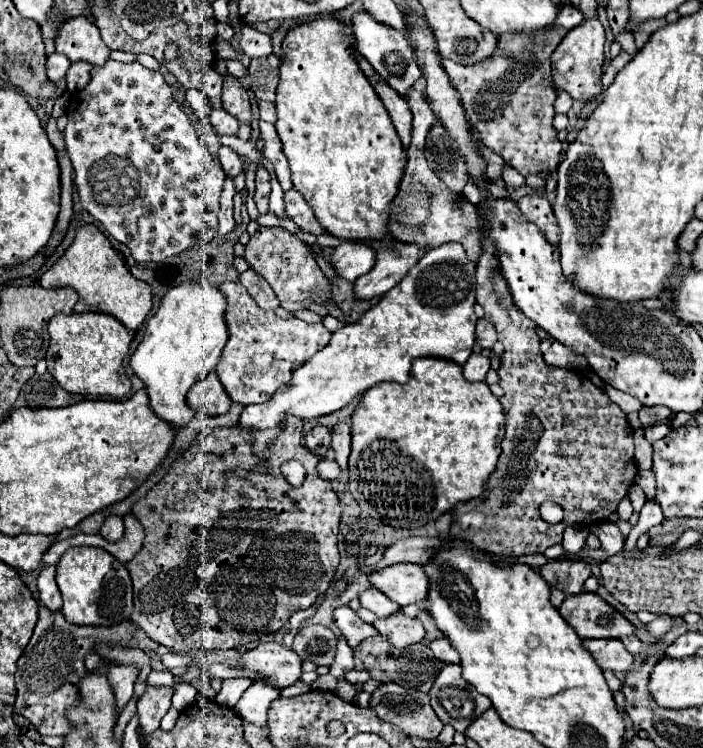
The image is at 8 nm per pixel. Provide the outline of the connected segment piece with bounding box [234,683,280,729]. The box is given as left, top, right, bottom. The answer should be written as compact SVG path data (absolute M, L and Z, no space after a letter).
M254 683L244 691L244 695L240 697L240 701L234 709L238 711L238 715L244 721L248 721L260 729L266 729L266 711L268 711L270 703L278 697L280 697L280 693L276 693L276 689L268 689L266 685Z

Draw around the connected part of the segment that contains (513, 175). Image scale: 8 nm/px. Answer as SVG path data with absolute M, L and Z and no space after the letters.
M508 165L504 167L502 179L504 179L506 187L512 187L512 189L516 189L516 187L524 187L524 185L526 185L526 179L524 179L520 173L516 173L512 167L508 167Z

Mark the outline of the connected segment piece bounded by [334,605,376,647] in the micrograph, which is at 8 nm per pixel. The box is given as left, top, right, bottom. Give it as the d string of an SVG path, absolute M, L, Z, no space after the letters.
M342 605L334 611L334 623L340 629L340 633L346 637L350 647L356 647L360 641L364 641L366 637L376 635L376 629L368 623L364 623L356 611L352 611L348 605Z

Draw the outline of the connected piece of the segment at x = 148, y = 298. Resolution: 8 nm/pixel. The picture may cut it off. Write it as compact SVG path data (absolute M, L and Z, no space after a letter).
M82 225L78 229L74 243L66 249L64 257L60 257L40 277L40 285L76 289L78 291L78 303L74 307L76 313L84 313L84 311L110 313L130 331L136 331L152 309L152 287L130 275L120 253L112 249L108 237L96 225Z

